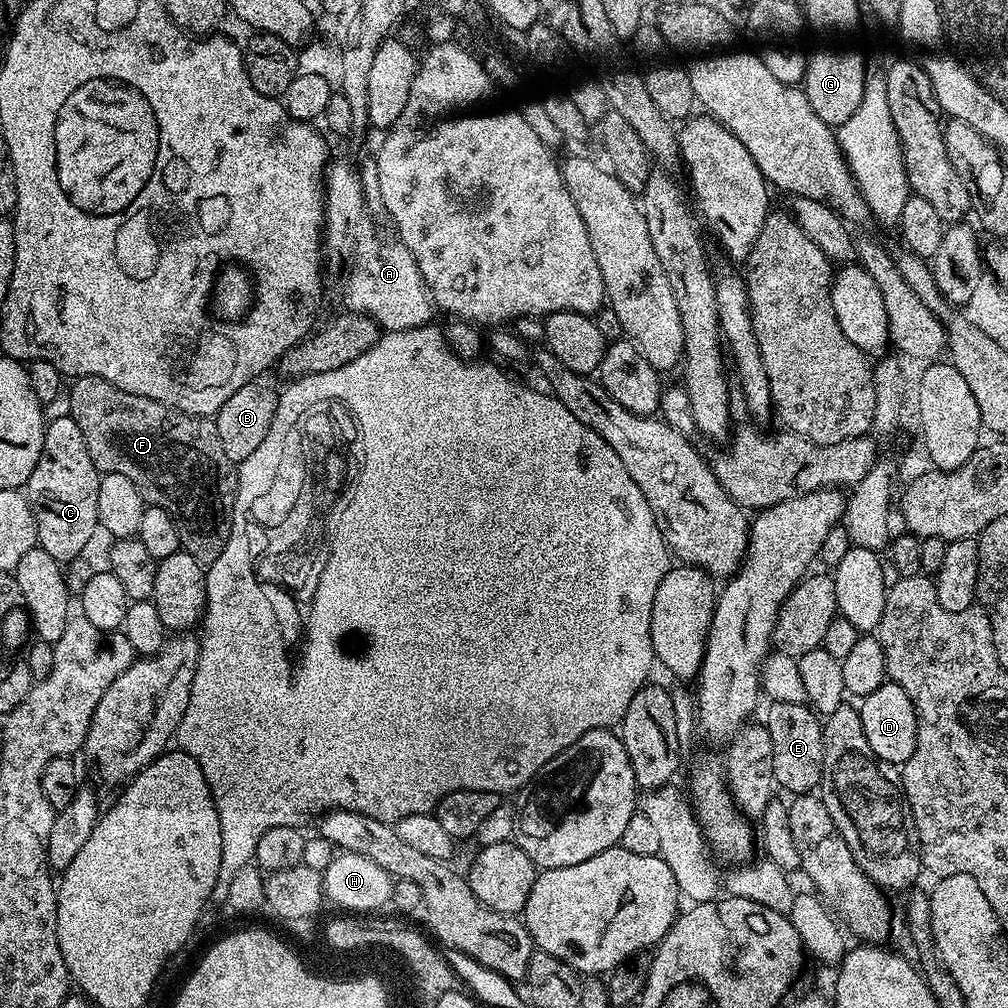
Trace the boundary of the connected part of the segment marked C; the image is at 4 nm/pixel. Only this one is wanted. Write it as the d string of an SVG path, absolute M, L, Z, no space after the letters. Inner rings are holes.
M68 415L47 422L44 429L42 454L34 474L26 485L28 505L34 514L36 539L50 558L67 562L85 551L84 547L98 532L98 486L101 472L96 469L86 450L86 438L78 430L78 422Z

